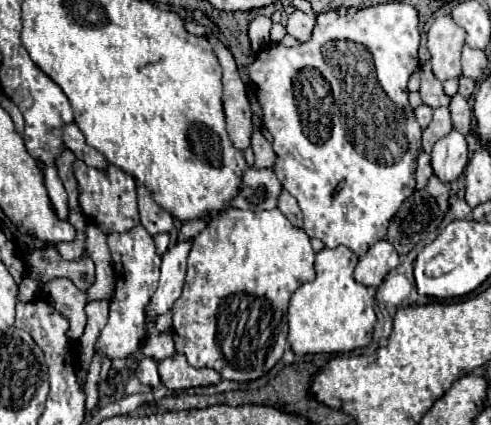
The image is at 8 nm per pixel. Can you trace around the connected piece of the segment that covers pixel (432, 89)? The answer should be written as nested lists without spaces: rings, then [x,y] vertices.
[[[429,61],[425,62],[423,66],[420,66],[420,79],[419,94],[421,100],[423,100],[423,104],[427,104],[431,108],[439,108],[439,106],[443,106],[443,104],[449,102],[449,98],[443,92],[443,84],[431,72],[431,64]]]

